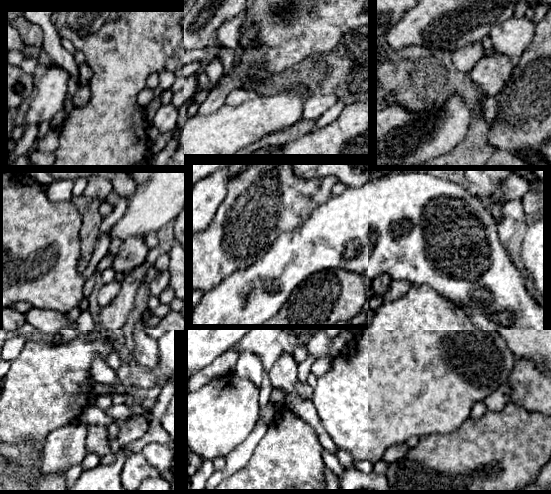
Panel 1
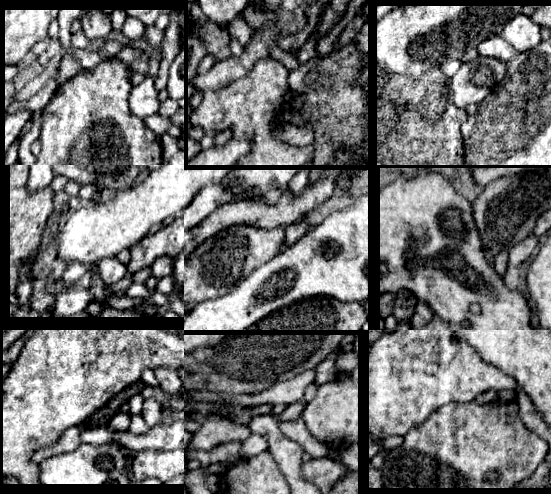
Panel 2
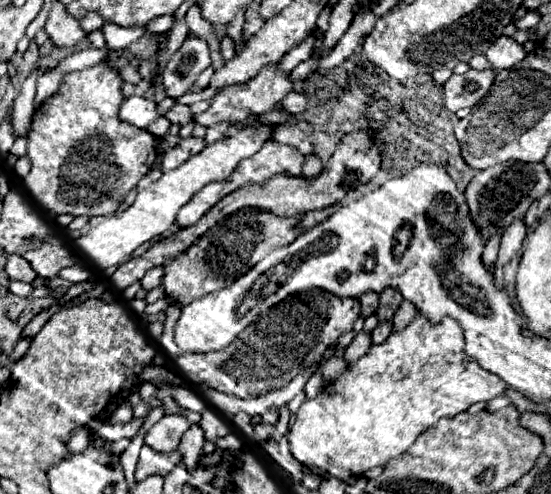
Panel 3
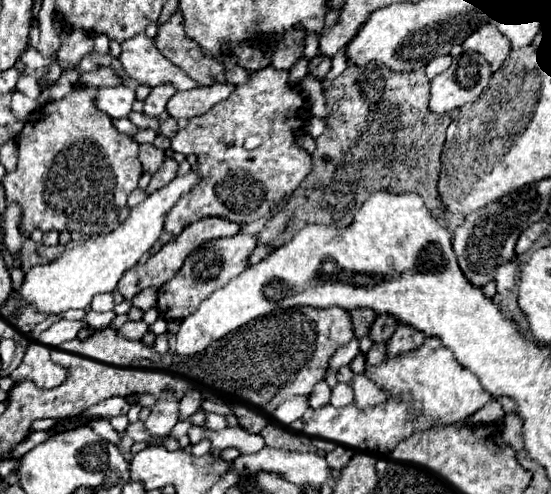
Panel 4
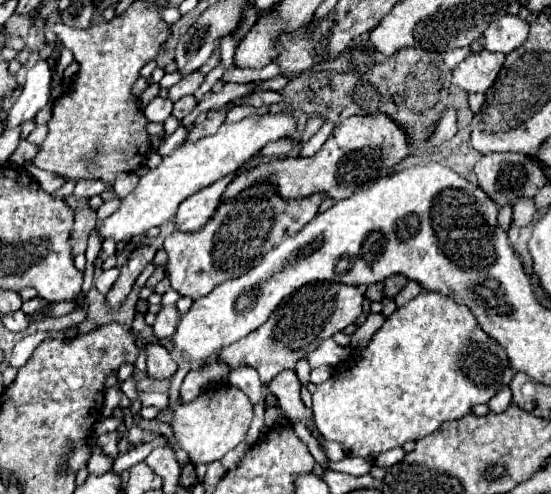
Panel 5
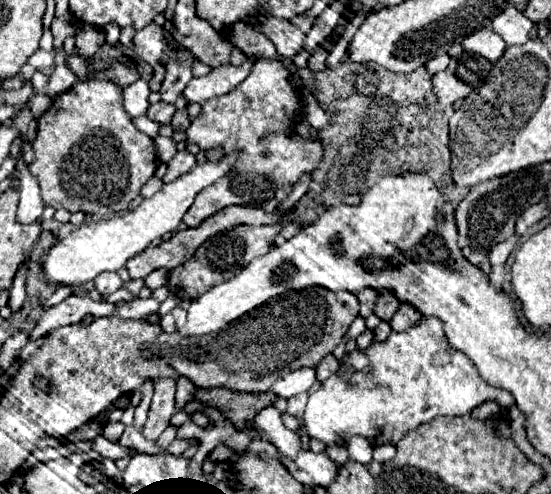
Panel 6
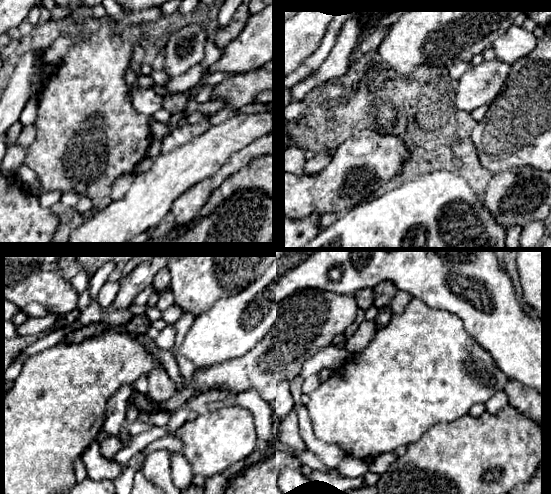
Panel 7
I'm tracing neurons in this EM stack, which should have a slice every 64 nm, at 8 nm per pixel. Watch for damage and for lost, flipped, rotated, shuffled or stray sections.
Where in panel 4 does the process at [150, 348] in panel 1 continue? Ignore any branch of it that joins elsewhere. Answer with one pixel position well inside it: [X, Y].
[166, 413]

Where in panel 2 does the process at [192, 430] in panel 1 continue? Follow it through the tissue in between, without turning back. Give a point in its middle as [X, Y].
[217, 430]

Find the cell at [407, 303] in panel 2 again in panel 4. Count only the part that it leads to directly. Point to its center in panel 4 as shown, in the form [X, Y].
[383, 328]

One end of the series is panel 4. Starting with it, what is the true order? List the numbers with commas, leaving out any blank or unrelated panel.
4, 6, 2, 3, 7, 5, 1

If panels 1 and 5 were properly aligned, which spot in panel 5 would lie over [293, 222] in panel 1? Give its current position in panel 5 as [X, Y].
[286, 235]

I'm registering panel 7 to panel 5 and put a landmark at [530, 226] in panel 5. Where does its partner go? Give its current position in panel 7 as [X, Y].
[541, 237]

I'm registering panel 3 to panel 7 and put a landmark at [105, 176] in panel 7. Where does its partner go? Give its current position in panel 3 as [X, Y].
[108, 191]

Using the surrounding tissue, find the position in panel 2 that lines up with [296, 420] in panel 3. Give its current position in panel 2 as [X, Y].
[311, 401]

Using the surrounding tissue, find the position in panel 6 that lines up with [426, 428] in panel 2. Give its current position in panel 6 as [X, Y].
[420, 442]

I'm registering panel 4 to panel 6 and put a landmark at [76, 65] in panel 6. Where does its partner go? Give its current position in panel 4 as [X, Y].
[63, 63]

